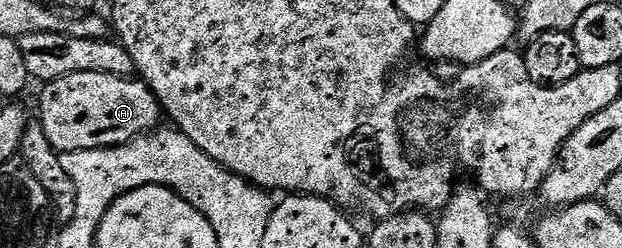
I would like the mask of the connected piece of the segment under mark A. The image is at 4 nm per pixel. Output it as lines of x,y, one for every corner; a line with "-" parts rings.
81,71
46,82
42,89
37,120
43,126
45,139
60,154
124,145
161,125
161,110
154,91
134,76

